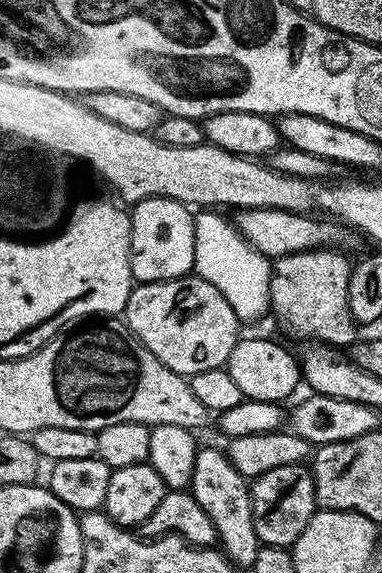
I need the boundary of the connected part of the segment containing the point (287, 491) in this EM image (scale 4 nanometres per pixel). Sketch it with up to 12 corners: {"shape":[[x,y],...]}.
{"shape":[[313,470],[250,483],[259,544],[289,549],[316,510]]}

